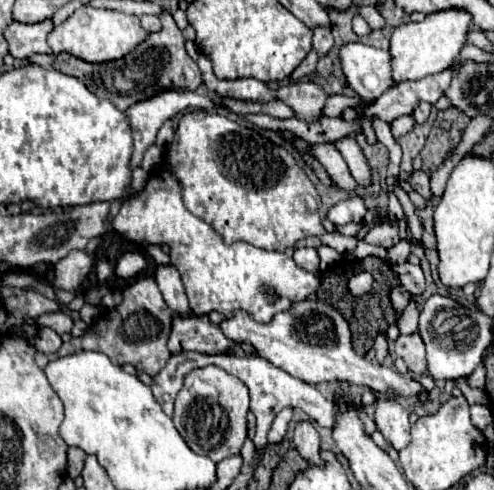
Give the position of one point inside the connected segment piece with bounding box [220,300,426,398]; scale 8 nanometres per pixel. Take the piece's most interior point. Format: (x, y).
(311, 341)

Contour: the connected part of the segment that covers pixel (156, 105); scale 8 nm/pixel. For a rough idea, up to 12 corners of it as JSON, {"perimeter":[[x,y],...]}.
{"perimeter":[[162,90],[126,114],[134,134],[130,168],[142,164],[160,126],[184,110],[216,110],[214,94]]}

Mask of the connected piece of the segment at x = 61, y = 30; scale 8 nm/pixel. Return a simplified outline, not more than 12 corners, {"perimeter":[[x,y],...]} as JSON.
{"perimeter":[[84,4],[48,34],[54,54],[118,60],[146,40],[138,16]]}

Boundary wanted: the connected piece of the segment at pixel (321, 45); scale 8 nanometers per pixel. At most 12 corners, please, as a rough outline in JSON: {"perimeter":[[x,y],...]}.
{"perimeter":[[314,30],[314,50],[320,58],[332,48],[332,32]]}

